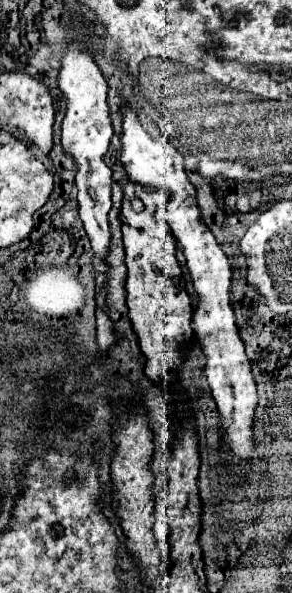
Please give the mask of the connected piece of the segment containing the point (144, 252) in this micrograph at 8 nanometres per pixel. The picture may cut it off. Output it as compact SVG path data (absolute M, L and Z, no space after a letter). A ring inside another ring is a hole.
M126 179L122 183L122 191L124 191L124 201L122 201L122 213L120 213L120 221L122 221L122 233L124 233L124 247L126 247L126 265L128 265L128 279L126 279L126 291L128 291L128 317L132 321L134 331L140 337L140 347L142 353L146 355L148 363L146 363L146 375L154 381L160 383L165 381L169 385L178 385L174 380L171 368L175 368L182 363L180 355L182 355L182 347L190 341L192 337L192 305L190 305L190 297L184 289L184 279L182 279L182 271L180 265L176 261L176 239L174 233L170 231L170 227L166 227L166 219L162 219L162 211L166 209L166 191L146 191L146 187L138 187L138 183L130 183L130 179ZM132 197L140 197L144 203L144 211L136 213L130 205Z

